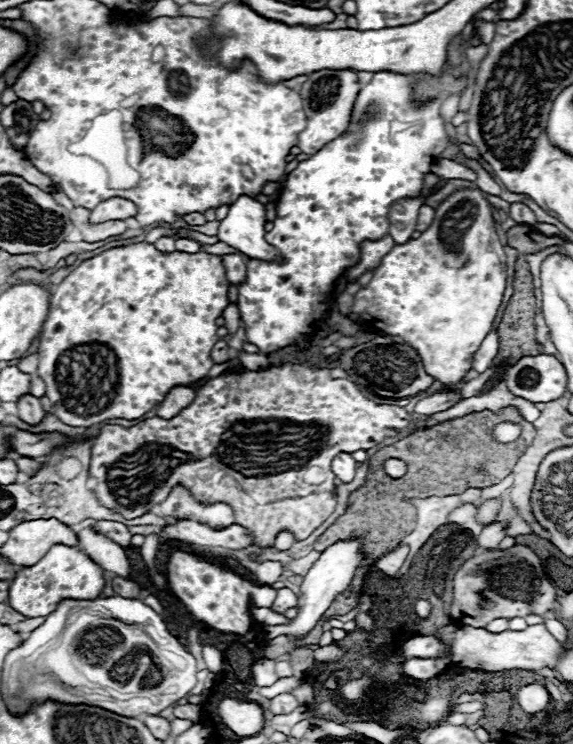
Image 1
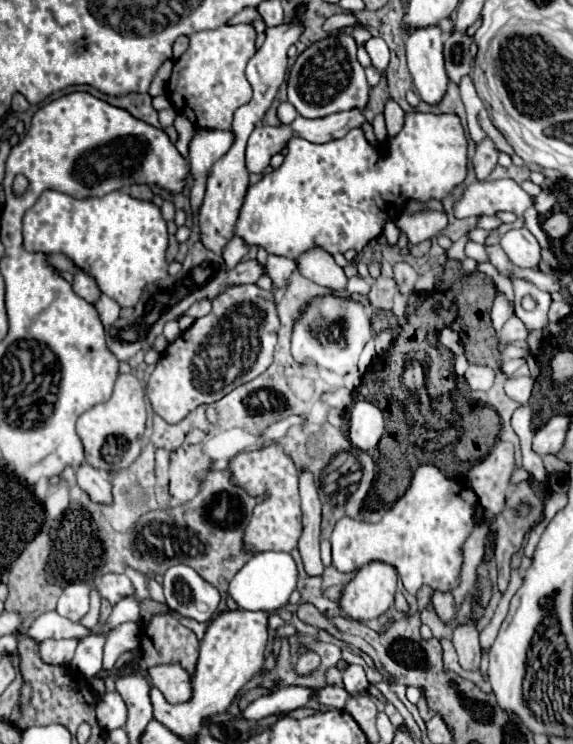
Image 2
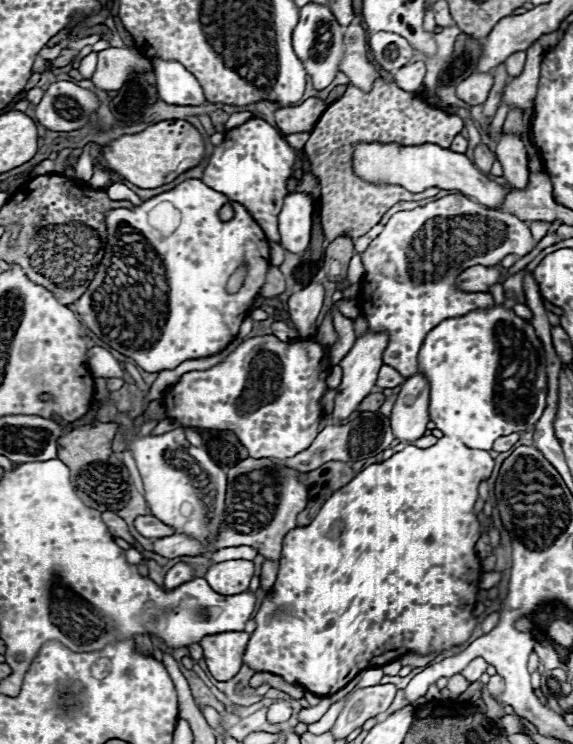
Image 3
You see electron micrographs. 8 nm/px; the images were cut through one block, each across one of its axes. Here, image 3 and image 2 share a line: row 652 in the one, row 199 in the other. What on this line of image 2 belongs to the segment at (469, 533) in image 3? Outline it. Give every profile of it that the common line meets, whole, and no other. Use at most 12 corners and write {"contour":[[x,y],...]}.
{"contour":[[454,114],[360,128],[248,188],[234,228],[292,260],[360,252],[466,178]]}

